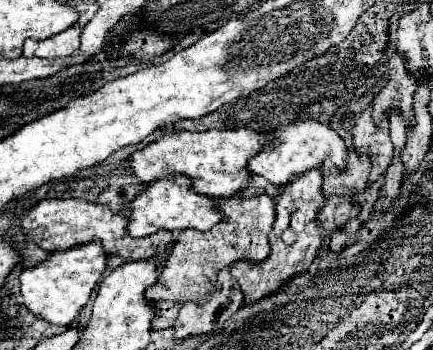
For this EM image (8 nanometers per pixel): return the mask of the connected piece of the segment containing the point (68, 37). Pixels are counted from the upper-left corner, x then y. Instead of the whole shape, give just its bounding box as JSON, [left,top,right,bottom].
[24,26,80,58]

